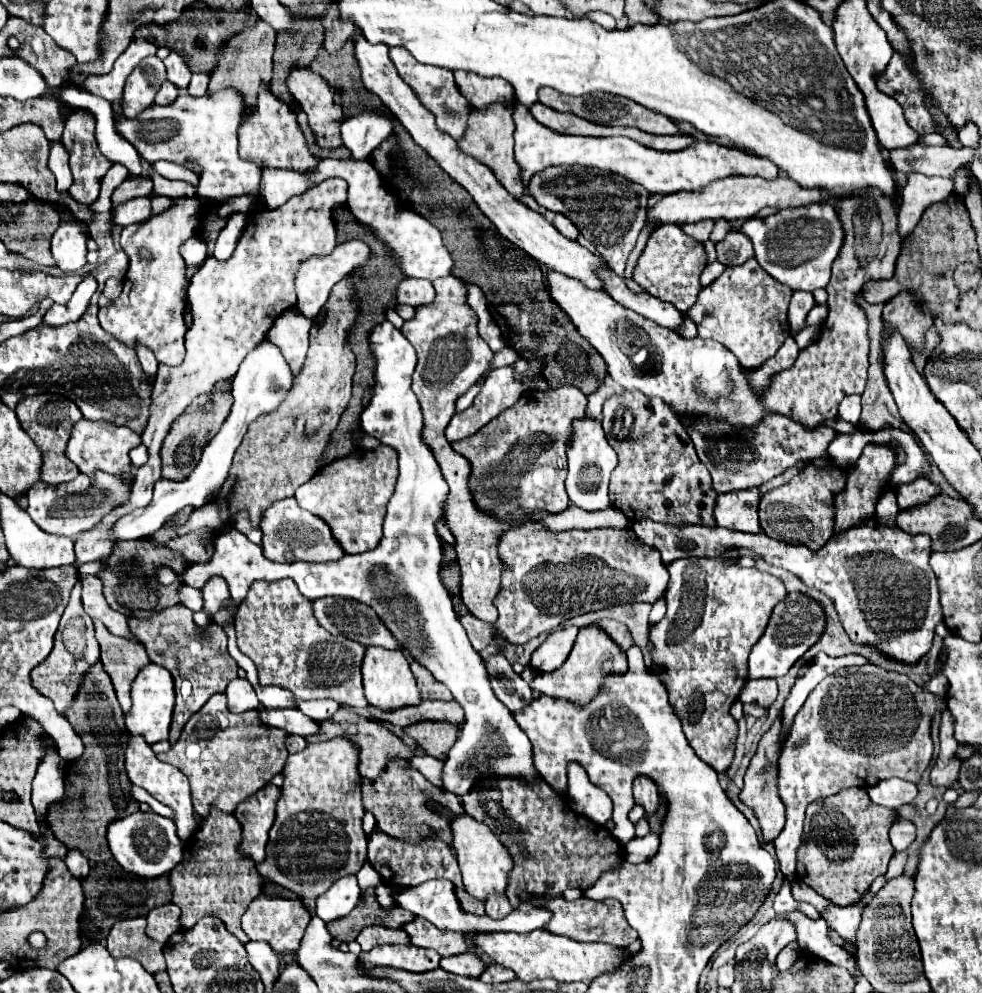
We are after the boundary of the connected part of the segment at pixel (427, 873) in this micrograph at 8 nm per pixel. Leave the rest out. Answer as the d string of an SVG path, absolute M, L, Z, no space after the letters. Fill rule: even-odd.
M374 831L368 843L368 861L376 867L376 871L382 875L382 881L386 885L394 885L394 887L412 887L412 885L420 885L428 879L450 879L456 887L456 895L460 899L462 909L474 913L474 915L484 915L484 903L476 901L474 897L470 897L464 891L464 885L460 881L460 867L456 865L456 857L450 849L448 843L440 841L440 839L428 839L428 841L420 841L420 843L404 843L396 837L388 837L382 831Z

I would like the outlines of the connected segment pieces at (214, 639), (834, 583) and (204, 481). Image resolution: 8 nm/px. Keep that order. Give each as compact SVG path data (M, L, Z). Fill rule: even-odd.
M178 603L174 607L154 611L152 617L148 617L148 619L138 619L138 617L128 619L128 625L130 625L132 633L146 647L148 655L152 657L152 661L162 665L162 667L166 667L174 675L176 707L174 707L174 715L172 715L170 735L180 735L180 729L204 705L204 701L208 701L208 697L212 697L214 693L224 693L228 681L238 677L238 665L230 657L230 653L226 649L226 633L224 633L224 629L220 629L220 625L214 623L212 627L208 627L206 639L200 639L202 631L194 623L192 615L194 613L188 607ZM216 667L220 671L224 669L224 673L220 673L222 675L220 679L204 675L204 673L214 671ZM226 677L228 677L228 681L226 681Z
M650 519L636 521L632 531L642 543L658 549L664 563L682 557L720 557L728 549L738 549L740 553L750 551L762 557L772 567L794 573L808 587L816 587L834 601L836 613L852 643L874 647L886 659L896 661L906 669L916 667L930 651L934 627L942 621L936 575L928 565L930 537L892 529L876 519L860 523L844 531L840 537L832 537L818 551L810 551L804 545L776 541L764 533L750 535L720 527L708 529L702 525L674 527Z
M266 337L260 341L260 345L256 345L256 349L252 349L246 359L242 361L238 373L232 379L232 411L226 417L222 429L216 433L216 437L206 445L200 463L196 465L196 469L190 473L190 477L186 477L184 481L166 481L160 479L154 485L154 499L150 505L136 509L124 517L120 517L116 521L116 525L108 531L108 537L112 543L118 541L132 541L132 539L146 539L150 537L154 531L158 531L164 521L168 517L172 517L174 513L178 513L182 507L192 505L192 507L202 507L208 501L212 501L224 479L228 477L228 469L234 457L234 451L238 449L238 445L242 443L242 437L246 433L246 427L260 415L264 413L274 413L280 405L280 401L284 401L284 397L288 395L288 391L292 389L292 371L288 369L288 363L284 361L284 355L280 353L280 349L276 349L276 345L272 345L272 341L268 341Z

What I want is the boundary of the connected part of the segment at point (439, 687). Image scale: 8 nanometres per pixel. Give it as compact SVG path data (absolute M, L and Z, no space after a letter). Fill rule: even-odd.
M412 661L410 667L412 667L412 673L414 673L416 681L418 681L418 689L420 689L422 699L442 699L442 701L452 699L452 693L448 689L444 689L444 685L438 683L428 669L424 669L416 661Z

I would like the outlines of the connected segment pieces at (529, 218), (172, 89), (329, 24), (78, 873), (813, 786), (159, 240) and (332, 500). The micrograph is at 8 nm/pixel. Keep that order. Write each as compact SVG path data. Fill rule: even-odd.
M356 35L354 37L354 55L356 55L356 61L358 61L360 71L362 71L362 83L364 83L364 87L370 93L378 95L382 99L382 103L392 111L392 115L406 127L406 131L412 135L412 139L458 185L462 185L472 195L472 199L476 201L476 205L480 207L480 211L494 223L494 227L498 229L498 233L504 239L508 239L512 245L516 245L518 249L526 251L530 257L534 257L538 263L550 267L552 271L560 271L566 277L578 277L578 281L584 281L584 285L588 285L590 289L604 291L604 281L600 281L600 277L596 277L596 269L600 269L600 265L608 265L608 263L600 255L594 255L588 249L584 249L580 243L568 241L540 213L528 209L516 197L512 197L498 183L498 179L494 177L494 173L486 165L482 165L474 157L462 153L456 147L456 141L452 137L448 137L446 133L442 133L440 129L436 129L434 115L420 103L420 99L416 97L416 93L398 77L396 67L394 67L394 63L388 57L388 47L386 45L372 45L370 41L364 41L364 37Z
M164 81L164 85L160 87L160 91L156 95L156 105L170 105L176 97L178 97L176 85L172 85L170 81Z
M332 5L332 9L326 11L324 29L326 29L324 47L326 47L326 51L330 51L330 53L338 51L338 49L344 45L344 41L350 39L350 37L358 31L356 25L352 25L352 21L340 21L338 5Z
M68 851L68 855L66 855L66 867L68 867L68 871L76 877L76 879L82 879L84 875L88 875L90 873L90 863L88 863L88 859L78 851Z
M852 669L852 673L844 675L828 675L806 699L798 715L794 717L794 725L790 737L784 745L782 769L778 779L778 793L786 805L786 825L780 835L774 839L776 857L780 871L786 877L796 875L796 849L802 843L802 821L808 803L834 795L848 787L872 787L882 779L900 777L904 781L920 783L922 773L926 771L934 743L932 743L932 719L936 713L946 709L946 701L928 693L916 683L910 683L906 675L898 675L892 671L872 671Z
M176 197L172 205L142 223L134 223L122 229L120 245L128 255L128 273L124 277L124 289L118 299L100 307L98 319L106 333L116 337L120 343L136 349L138 345L150 349L158 363L176 367L184 361L186 353L186 307L188 307L188 281L186 263L180 255L180 247L200 227L200 207L194 197ZM140 251L148 251L150 259L142 259Z
M378 445L372 449L372 453L368 453L366 449L358 447L354 453L318 469L310 481L296 489L294 497L302 509L322 517L330 525L332 535L346 553L362 553L380 543L386 505L394 493L396 477L396 449Z

